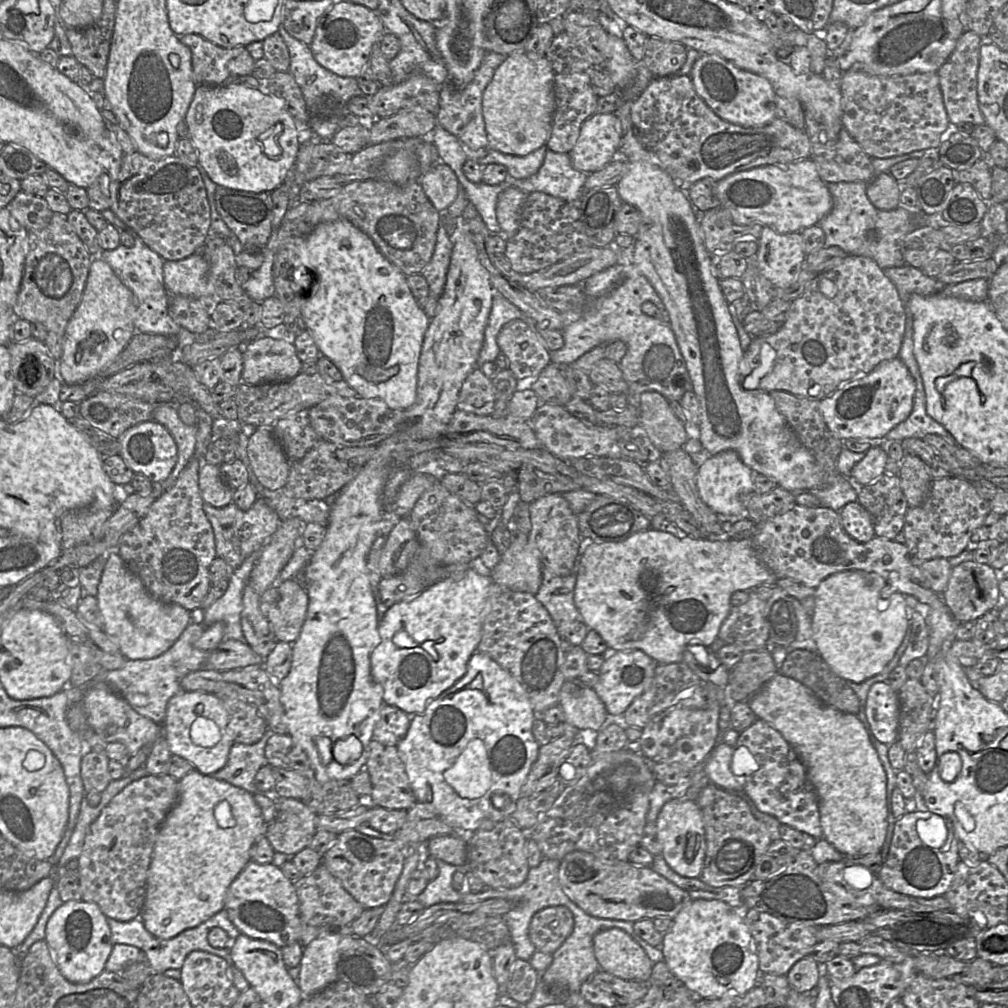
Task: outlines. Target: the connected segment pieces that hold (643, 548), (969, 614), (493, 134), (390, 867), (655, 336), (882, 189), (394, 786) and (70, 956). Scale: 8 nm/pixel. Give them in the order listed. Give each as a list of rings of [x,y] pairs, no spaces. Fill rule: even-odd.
[[[649,528],[619,542],[584,543],[577,566],[574,599],[583,622],[590,630],[596,631],[608,646],[601,656],[605,658],[619,651],[641,650],[661,665],[682,662],[683,653],[690,645],[709,647],[731,611],[734,592],[776,585],[778,580],[761,560],[752,538],[678,538]]]
[[[965,561],[952,568],[947,588],[942,594],[950,614],[958,623],[975,622],[987,612],[998,607],[1002,601],[999,591],[1001,573],[990,565]]]
[[[526,50],[506,57],[483,93],[482,113],[489,149],[526,156],[548,142],[555,111],[554,75],[549,61]]]
[[[350,829],[338,834],[336,841],[323,854],[322,864],[357,902],[369,909],[389,902],[405,860],[402,845],[398,842],[377,839]]]
[[[614,265],[608,269],[605,269],[605,270],[597,273],[596,275],[588,278],[587,280],[585,280],[583,282],[583,290],[586,293],[586,295],[588,295],[589,297],[598,297],[598,298],[594,299],[595,308],[592,308],[590,311],[586,312],[581,318],[579,318],[578,320],[576,320],[570,324],[567,324],[563,328],[562,335],[563,335],[563,339],[564,339],[564,346],[557,351],[550,352],[550,356],[551,356],[550,363],[554,364],[556,366],[571,365],[577,359],[579,359],[580,357],[582,357],[583,355],[585,355],[586,353],[588,353],[590,350],[592,350],[593,348],[595,348],[598,345],[609,344],[609,343],[615,342],[615,341],[622,341],[627,345],[627,352],[626,352],[625,356],[623,357],[623,359],[621,360],[621,362],[619,363],[619,367],[623,373],[624,380],[628,384],[629,393],[634,398],[638,399],[638,408],[639,408],[639,396],[644,392],[657,392],[657,393],[661,394],[662,396],[664,396],[669,402],[671,402],[671,401],[679,402],[686,392],[693,391],[693,384],[692,384],[691,378],[689,376],[685,360],[684,360],[684,358],[681,354],[681,351],[679,349],[679,346],[677,344],[675,334],[674,334],[670,324],[664,320],[664,318],[667,318],[667,312],[666,312],[664,303],[661,300],[661,298],[659,297],[659,295],[657,294],[657,292],[655,291],[655,289],[653,288],[653,286],[643,275],[639,274],[637,276],[631,276],[627,280],[622,280],[622,277],[621,277],[622,269],[623,269],[622,265]],[[645,302],[653,303],[662,313],[663,320],[654,319],[652,317],[645,315],[642,311],[642,305]]]
[[[889,173],[873,178],[867,187],[867,196],[878,209],[888,211],[900,205],[901,183]]]
[[[372,740],[364,768],[372,784],[371,806],[408,810],[417,803],[396,746]]]
[[[82,900],[65,902],[52,913],[46,924],[44,941],[62,976],[77,984],[87,983],[104,971],[114,945],[106,916],[96,904]]]

